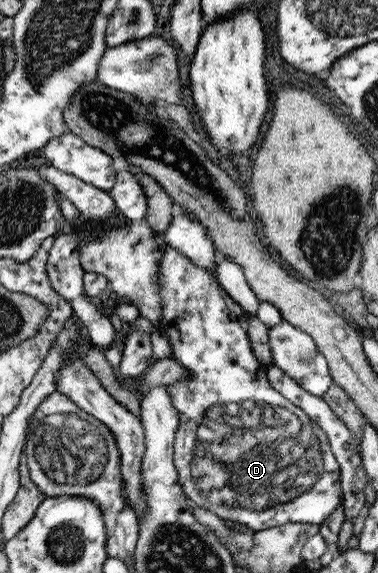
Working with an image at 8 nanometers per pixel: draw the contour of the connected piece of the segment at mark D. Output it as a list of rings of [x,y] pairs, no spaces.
[[[167,247],[165,255],[158,269],[160,277],[159,294],[161,294],[161,318],[156,327],[161,335],[165,335],[173,354],[171,359],[179,367],[185,367],[187,374],[168,385],[168,392],[173,405],[180,413],[180,425],[174,440],[174,466],[177,468],[179,481],[186,497],[191,503],[215,513],[221,519],[244,530],[258,532],[287,523],[320,525],[331,515],[332,511],[343,501],[342,485],[340,482],[340,467],[336,462],[327,435],[318,427],[317,423],[307,417],[306,413],[285,399],[276,389],[271,387],[267,377],[267,365],[257,361],[247,337],[249,318],[253,317],[245,309],[241,309],[229,294],[225,292],[216,280],[213,272],[203,266],[195,265],[188,257],[179,253],[178,249]]]

